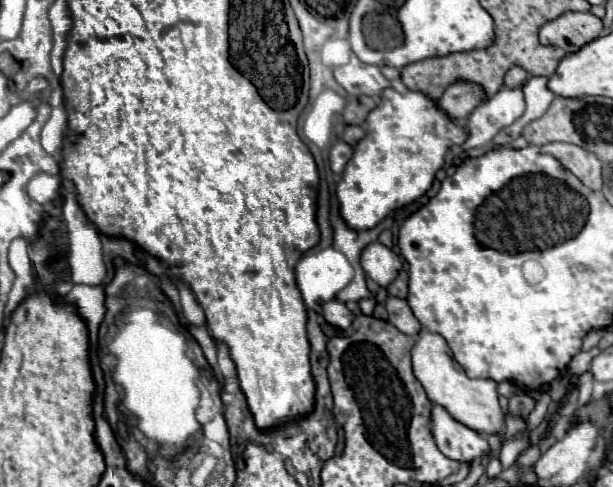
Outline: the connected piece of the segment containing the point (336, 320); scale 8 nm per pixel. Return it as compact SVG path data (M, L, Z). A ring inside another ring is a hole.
M340 300L324 302L324 304L322 304L322 314L324 314L324 320L326 320L328 324L332 324L332 326L336 326L336 328L340 328L340 330L350 328L350 324L352 324L352 320L354 320L352 312L350 312L350 310L346 308L346 304L340 302Z

